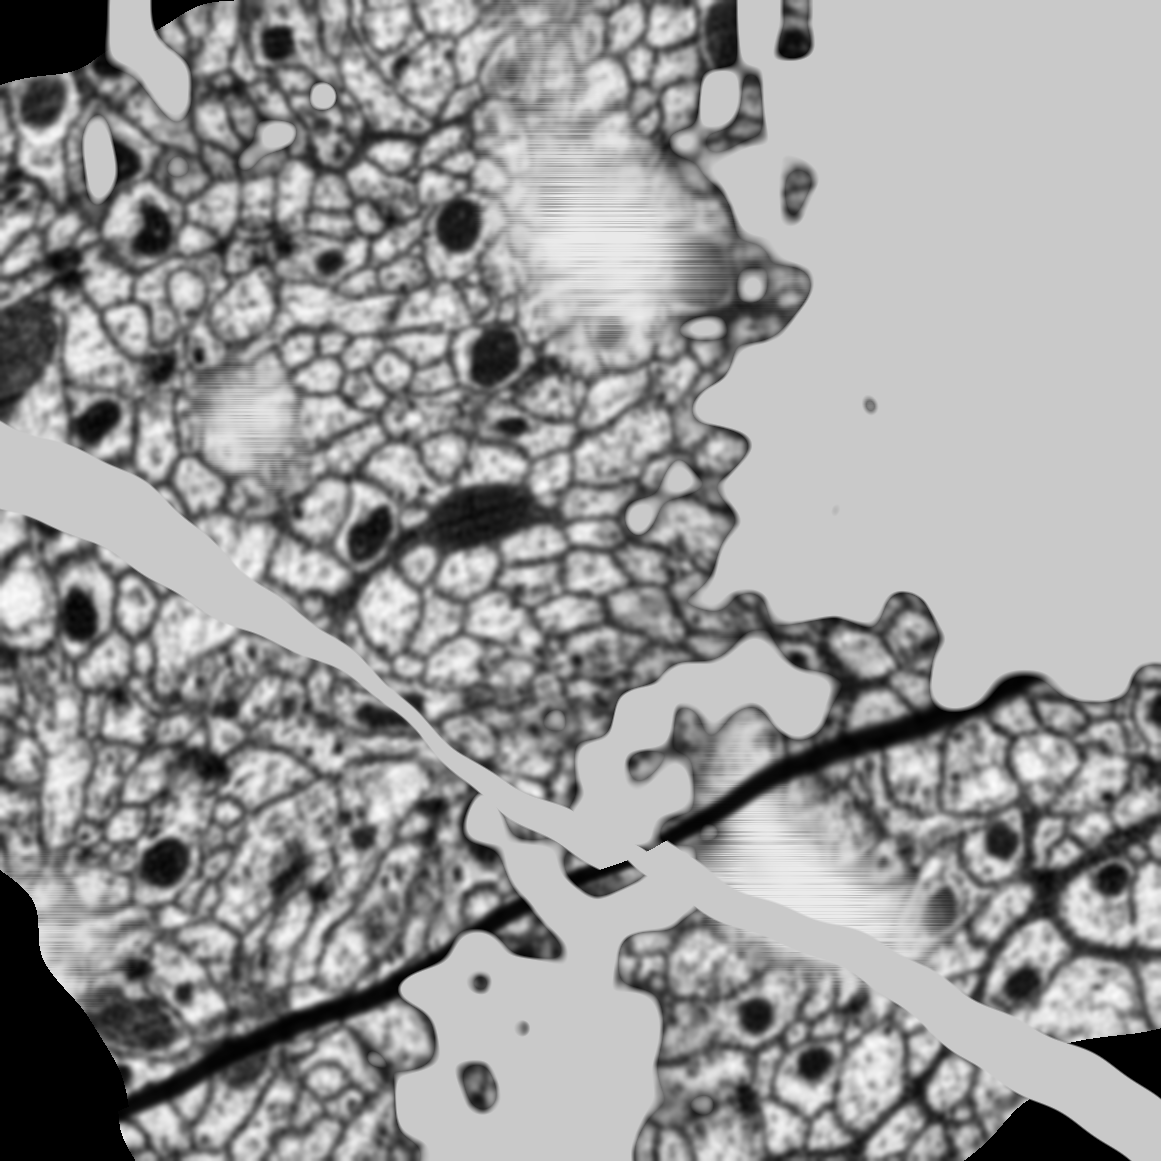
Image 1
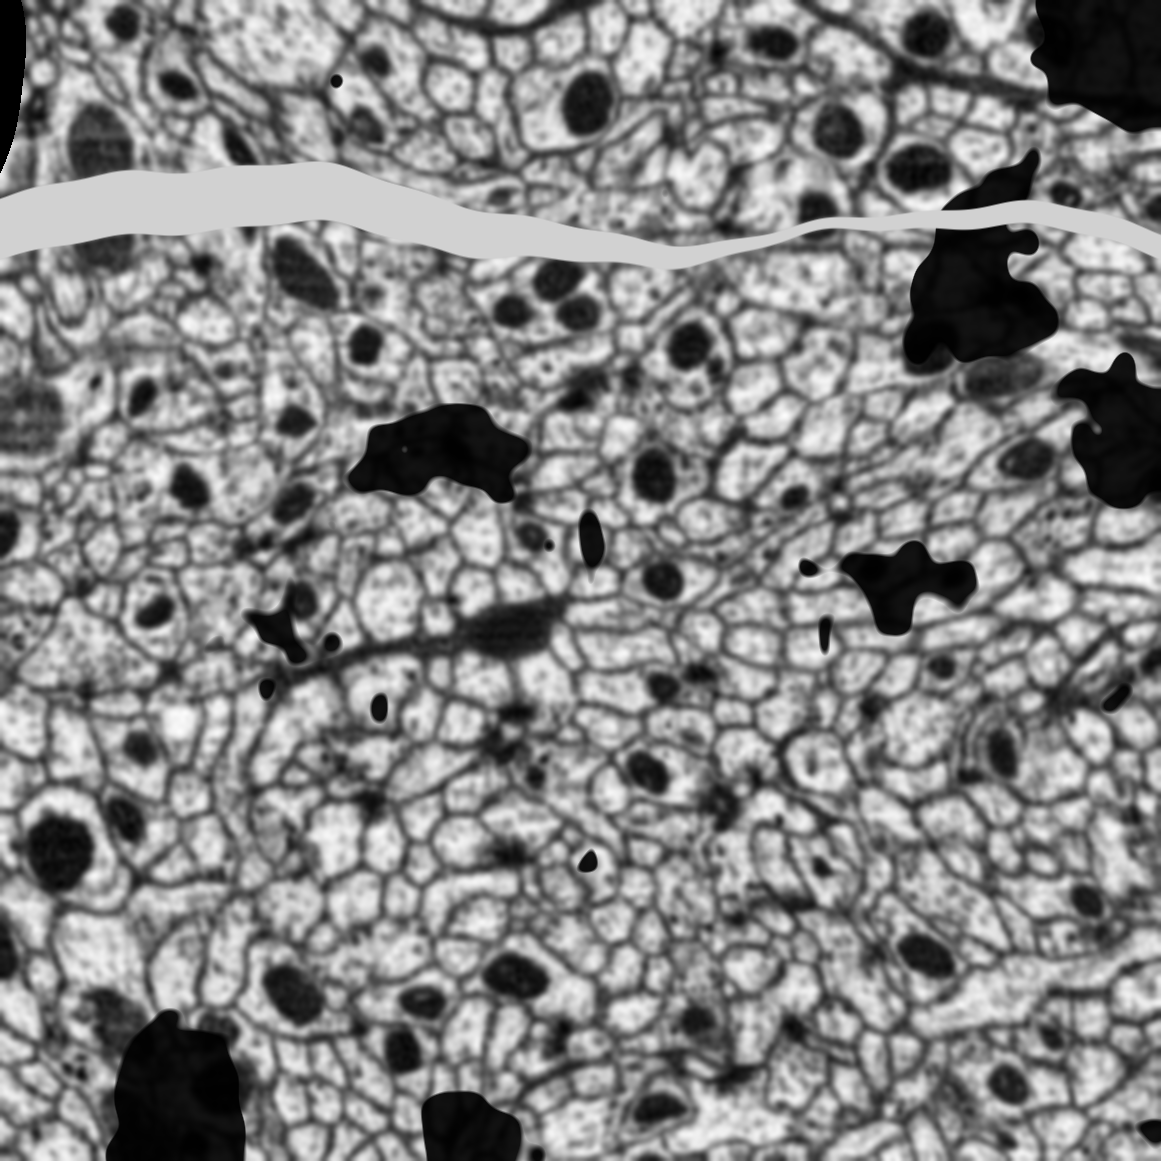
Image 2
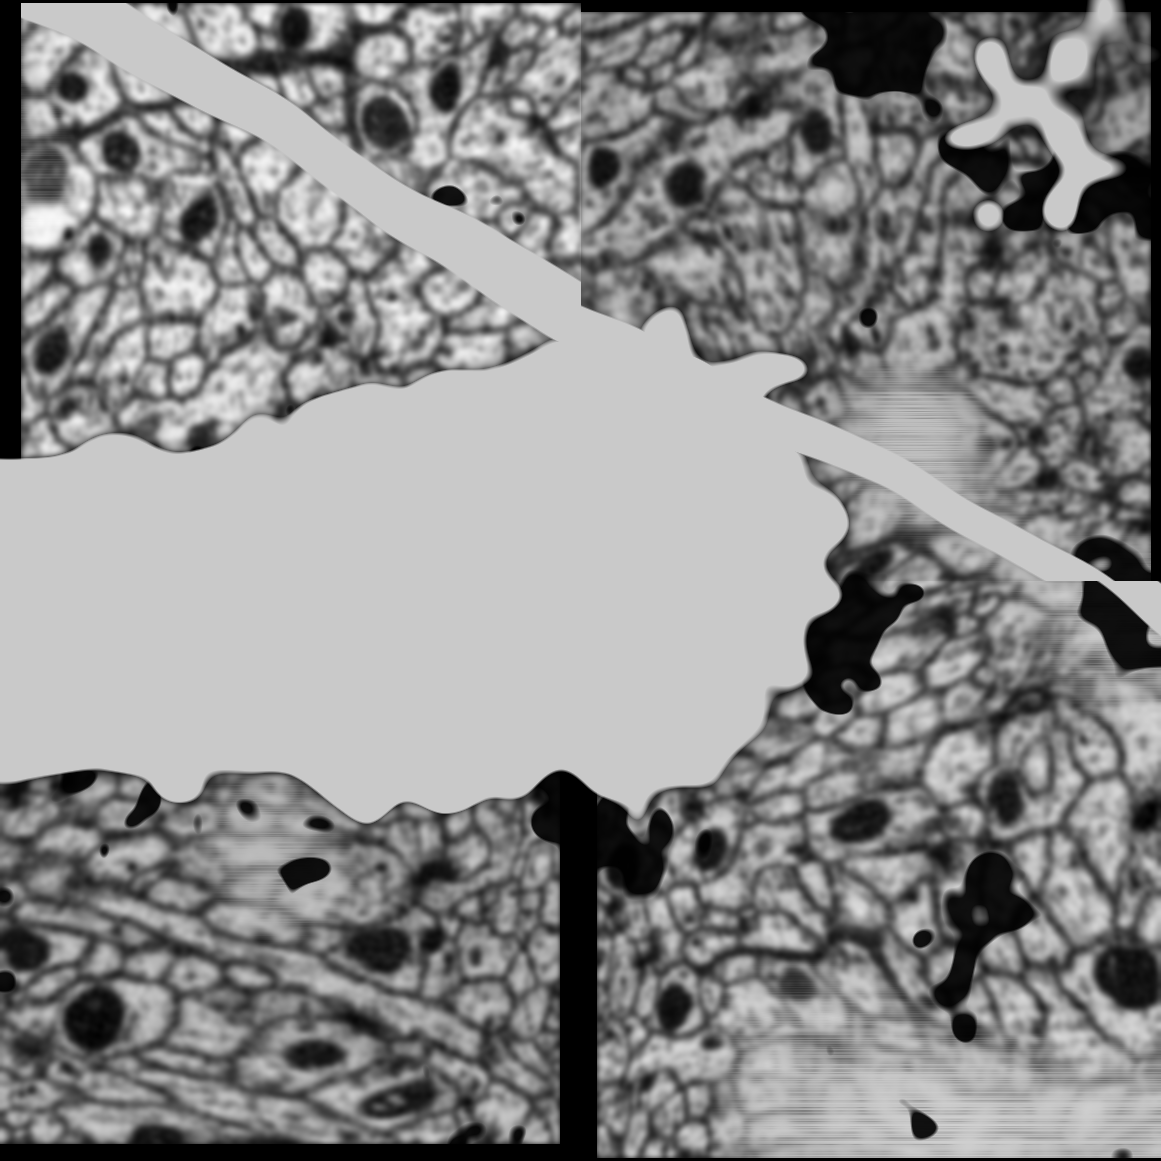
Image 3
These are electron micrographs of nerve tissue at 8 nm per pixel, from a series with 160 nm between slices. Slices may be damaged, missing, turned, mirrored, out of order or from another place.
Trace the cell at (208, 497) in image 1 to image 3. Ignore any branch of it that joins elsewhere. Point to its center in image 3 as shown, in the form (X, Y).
(1063, 594)

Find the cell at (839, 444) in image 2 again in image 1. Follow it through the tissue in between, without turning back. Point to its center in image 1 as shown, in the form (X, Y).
(913, 627)

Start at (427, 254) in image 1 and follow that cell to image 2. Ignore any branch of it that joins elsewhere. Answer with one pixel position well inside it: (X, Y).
(571, 935)

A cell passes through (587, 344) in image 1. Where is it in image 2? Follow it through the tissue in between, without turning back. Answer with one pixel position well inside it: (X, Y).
(609, 790)

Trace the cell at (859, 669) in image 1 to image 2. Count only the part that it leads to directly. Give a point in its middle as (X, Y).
(744, 468)

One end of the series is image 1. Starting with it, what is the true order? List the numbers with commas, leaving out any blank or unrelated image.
1, 3, 2

